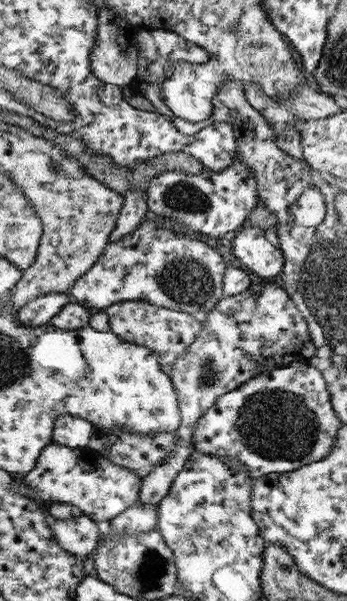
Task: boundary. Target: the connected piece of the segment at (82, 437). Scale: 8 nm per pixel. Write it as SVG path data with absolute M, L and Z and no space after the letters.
M62 415L54 432L55 442L71 448L89 447L97 426L78 415Z

